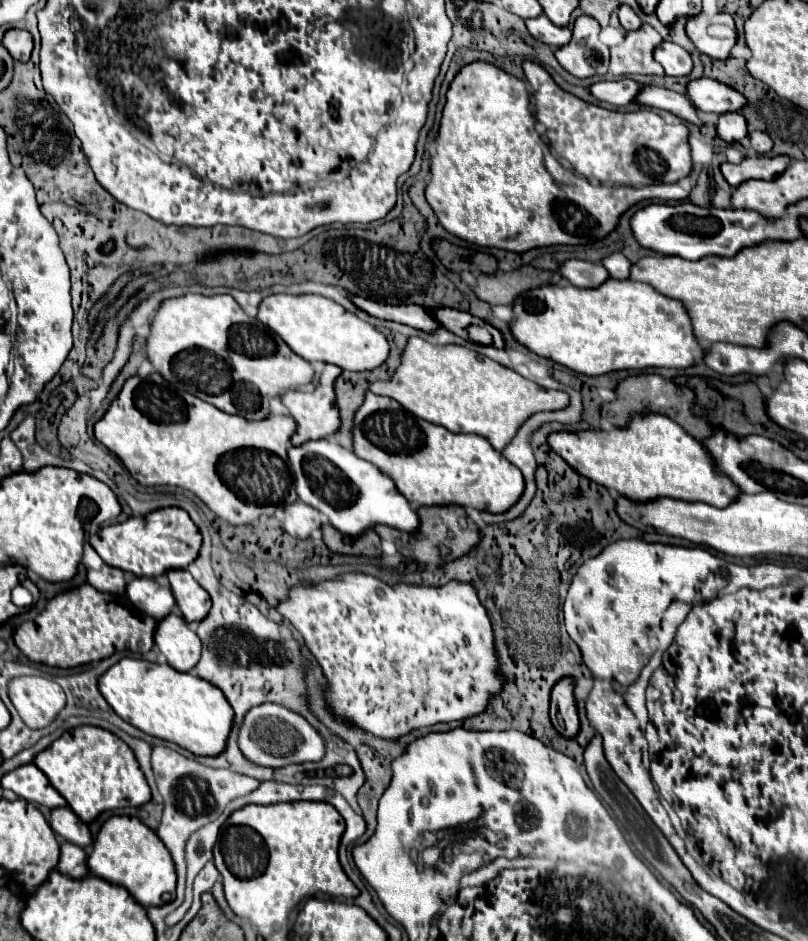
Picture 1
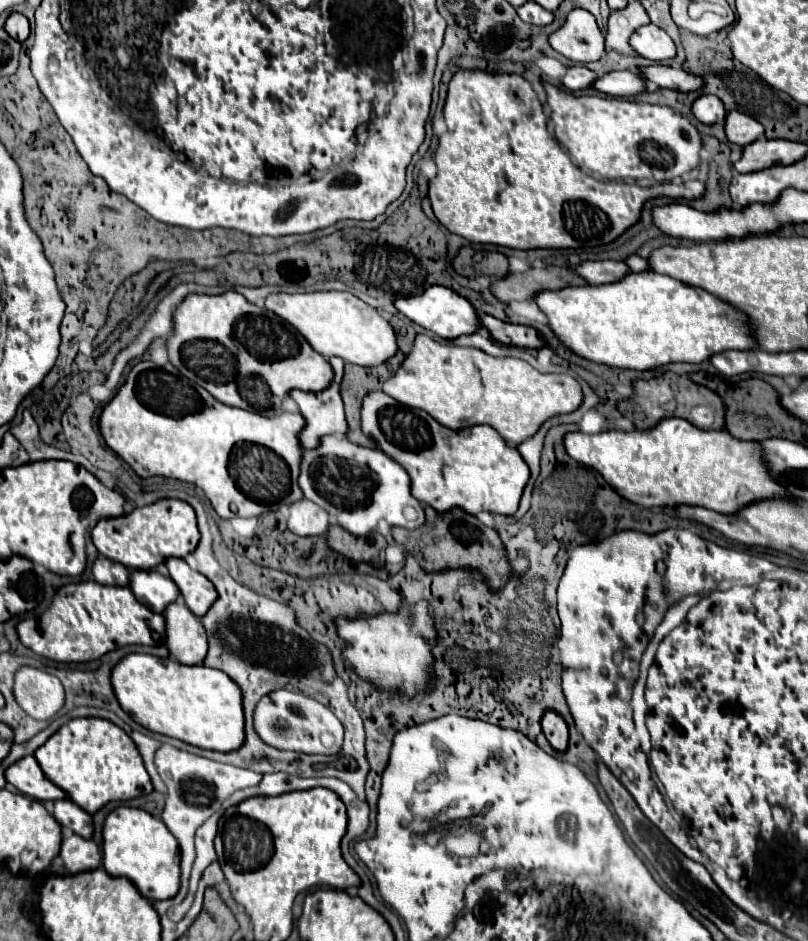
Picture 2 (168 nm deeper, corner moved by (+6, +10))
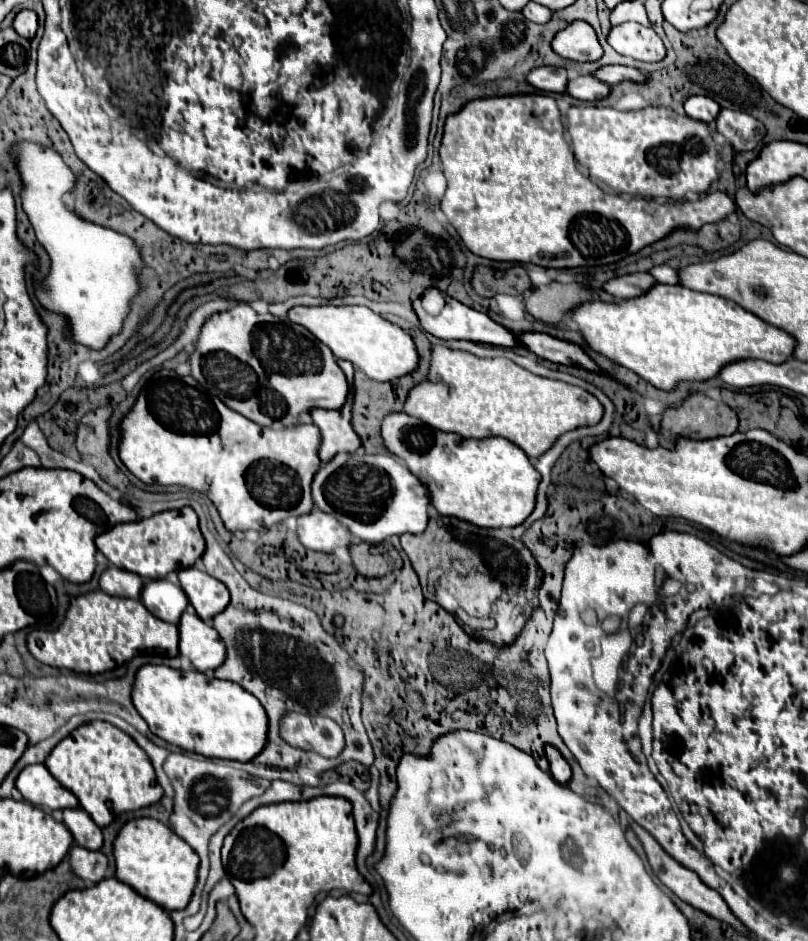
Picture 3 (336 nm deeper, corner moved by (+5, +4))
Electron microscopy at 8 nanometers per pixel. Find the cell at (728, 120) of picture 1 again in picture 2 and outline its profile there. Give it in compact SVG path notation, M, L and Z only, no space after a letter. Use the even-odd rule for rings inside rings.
M700 95L694 103L692 103L692 113L698 117L698 121L702 121L704 125L710 123L724 123L726 117L726 109L722 105L722 101L716 95Z

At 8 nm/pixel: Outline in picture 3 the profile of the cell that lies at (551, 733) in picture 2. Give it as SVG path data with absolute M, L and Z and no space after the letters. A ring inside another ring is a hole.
M545 745L545 755L551 765L551 775L555 775L555 779L559 779L561 783L567 783L571 779L571 767L565 757L559 755L559 749L553 745Z

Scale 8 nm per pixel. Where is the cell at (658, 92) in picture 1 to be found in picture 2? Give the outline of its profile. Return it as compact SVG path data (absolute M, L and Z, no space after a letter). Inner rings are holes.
M610 71L610 73L604 73L590 87L604 93L604 95L612 95L612 97L636 95L636 93L642 93L644 89L650 89L650 85L634 71Z

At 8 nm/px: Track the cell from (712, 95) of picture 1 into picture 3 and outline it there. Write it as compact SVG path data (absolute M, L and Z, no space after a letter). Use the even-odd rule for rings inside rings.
M607 65L595 73L597 79L609 83L609 85L619 85L621 81L631 81L631 83L647 83L647 75L641 73L639 69L625 67L625 65Z

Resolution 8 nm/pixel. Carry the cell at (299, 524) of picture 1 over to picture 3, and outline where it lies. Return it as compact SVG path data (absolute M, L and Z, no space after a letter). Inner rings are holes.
M317 507L297 519L297 535L303 547L321 553L331 553L335 547L347 547L353 543L347 527Z

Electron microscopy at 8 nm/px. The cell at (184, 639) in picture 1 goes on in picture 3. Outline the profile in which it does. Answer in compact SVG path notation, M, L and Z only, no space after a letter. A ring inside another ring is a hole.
M185 611L179 619L179 653L185 655L197 671L219 667L225 655L219 633L205 625L193 611Z

